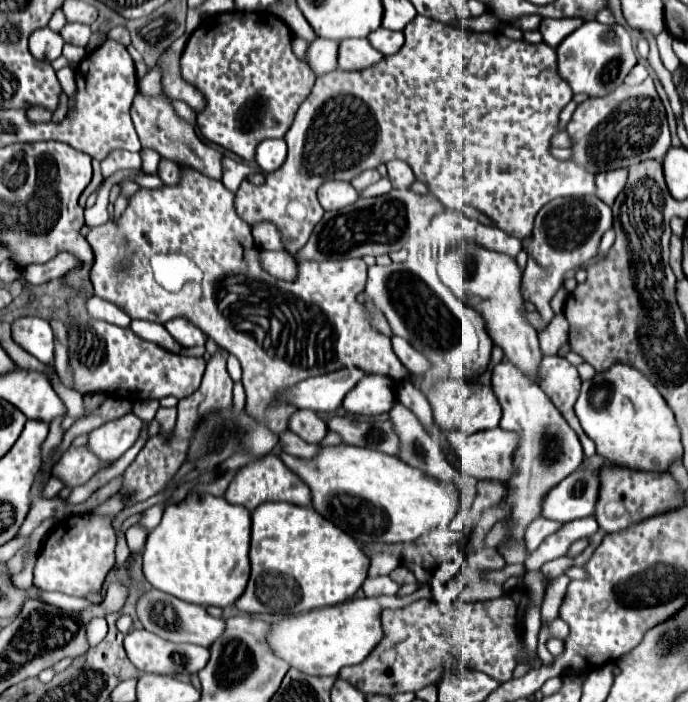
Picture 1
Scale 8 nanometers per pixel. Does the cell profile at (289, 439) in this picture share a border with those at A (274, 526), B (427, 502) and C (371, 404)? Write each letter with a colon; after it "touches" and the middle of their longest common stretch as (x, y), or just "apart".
A: apart
B: touches (302, 458)
C: apart

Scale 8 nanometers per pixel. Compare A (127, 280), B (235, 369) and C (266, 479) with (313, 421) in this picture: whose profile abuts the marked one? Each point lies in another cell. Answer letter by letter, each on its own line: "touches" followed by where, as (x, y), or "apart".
A: touches (290, 417)
B: apart
C: apart

